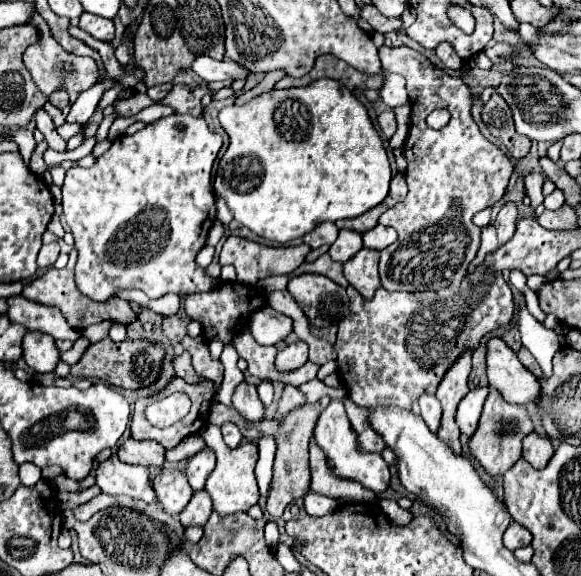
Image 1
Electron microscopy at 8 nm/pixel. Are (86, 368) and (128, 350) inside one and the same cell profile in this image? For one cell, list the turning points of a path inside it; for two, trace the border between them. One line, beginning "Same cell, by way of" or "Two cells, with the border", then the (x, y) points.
Same cell, by way of (116, 356)

